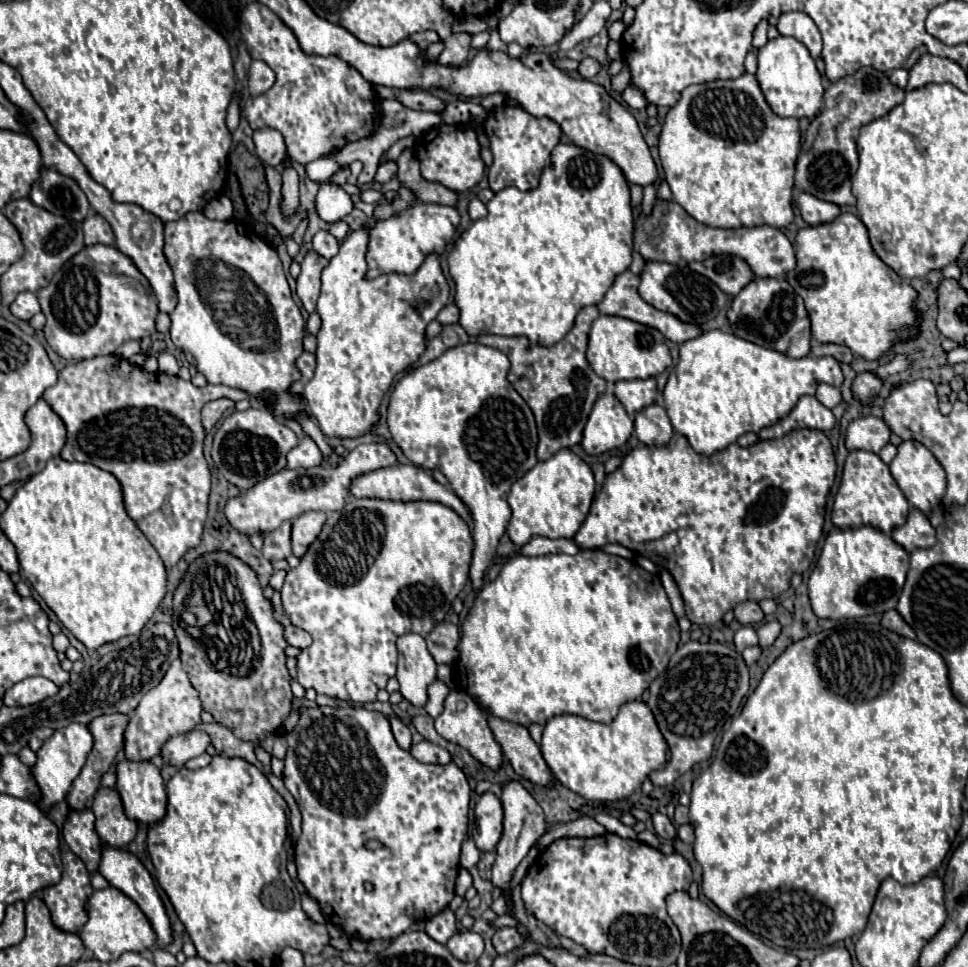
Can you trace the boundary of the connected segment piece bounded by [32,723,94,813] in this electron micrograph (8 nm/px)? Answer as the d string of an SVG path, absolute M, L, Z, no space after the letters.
M72 723L72 725L66 725L66 727L58 729L48 741L44 741L44 745L40 747L40 751L36 751L38 761L32 767L32 775L34 775L40 791L42 791L42 799L40 799L38 807L44 813L48 813L48 809L54 803L66 799L72 781L80 775L80 771L82 771L82 767L86 763L86 757L92 751L92 745L94 745L94 737L90 733L88 725L84 725L84 723Z

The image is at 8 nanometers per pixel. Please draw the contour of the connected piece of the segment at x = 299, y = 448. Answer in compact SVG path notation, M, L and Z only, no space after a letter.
M288 421L286 423L298 437L300 437L300 443L288 453L288 457L286 457L286 461L288 461L288 469L298 469L298 467L304 467L304 469L308 469L308 467L316 467L316 465L320 465L322 463L322 453L320 453L320 449L316 447L316 443L304 433L304 429L296 423L296 421Z

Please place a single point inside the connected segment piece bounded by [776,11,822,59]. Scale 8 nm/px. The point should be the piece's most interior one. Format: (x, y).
(796, 24)

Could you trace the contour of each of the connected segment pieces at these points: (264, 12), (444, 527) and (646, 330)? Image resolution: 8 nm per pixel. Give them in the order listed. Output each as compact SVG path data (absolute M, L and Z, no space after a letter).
M258 1L248 3L246 9L242 11L240 33L242 33L242 39L244 39L246 49L252 55L252 59L260 59L260 61L268 63L268 67L276 73L276 83L266 93L262 93L258 97L250 97L246 101L244 115L252 129L262 129L262 127L278 129L286 139L286 155L292 161L306 165L308 155L328 155L334 149L340 149L346 143L372 133L376 113L378 113L376 111L376 93L374 93L372 85L368 81L364 81L364 77L360 77L360 73L356 69L348 67L342 59L338 59L334 55L328 55L328 57L306 55L298 47L294 33L268 7L264 7Z
M352 497L352 501L348 501L348 505L342 511L336 513L328 513L328 519L322 527L322 533L316 537L314 545L308 547L308 551L300 557L300 565L292 567L286 575L284 587L282 587L282 603L284 609L290 617L290 621L308 631L312 635L312 645L302 649L302 653L298 655L298 681L304 689L316 689L318 695L328 695L328 697L336 697L342 701L354 701L354 703L368 703L368 701L376 701L376 693L380 689L386 687L388 679L396 675L396 639L404 633L418 633L422 637L426 637L436 623L444 621L446 613L452 607L452 601L456 599L456 595L462 591L462 587L466 585L468 579L468 569L470 569L470 561L472 561L472 549L474 549L474 541L472 541L472 533L466 521L462 521L458 517L458 513L454 513L450 507L442 505L442 503L432 503L432 501L384 501L384 499L358 499Z
M600 315L592 323L586 357L590 367L608 383L616 383L624 379L656 377L668 365L672 365L670 351L658 329L624 319L624 317L616 317L616 315Z

